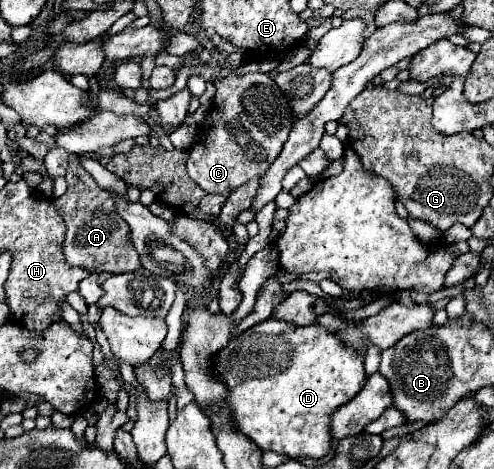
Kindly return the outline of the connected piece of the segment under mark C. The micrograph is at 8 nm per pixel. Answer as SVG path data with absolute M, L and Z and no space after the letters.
M262 72L242 74L242 76L226 76L216 84L214 104L200 126L200 136L194 146L188 148L186 170L188 176L206 192L206 194L230 194L238 186L246 184L250 178L262 176L274 158L280 154L290 130L294 124L294 114L290 114L290 102L282 90L278 90L276 82Z

